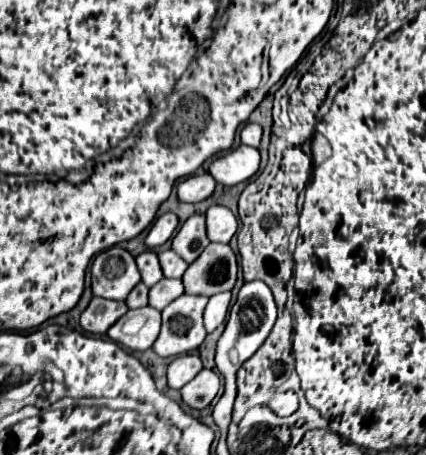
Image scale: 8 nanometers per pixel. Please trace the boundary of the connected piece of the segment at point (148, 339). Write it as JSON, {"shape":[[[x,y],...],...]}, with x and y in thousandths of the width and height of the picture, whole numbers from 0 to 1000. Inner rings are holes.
{"shape":[[[343,670],[319,684],[298,684],[272,705],[272,714],[254,723],[251,738],[296,767],[343,771],[362,758],[371,732],[376,732],[376,684]]]}

